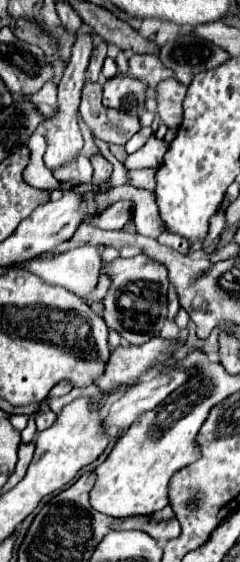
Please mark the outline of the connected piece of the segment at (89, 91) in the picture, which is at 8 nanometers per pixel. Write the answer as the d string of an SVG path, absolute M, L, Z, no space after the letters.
M86 79L80 99L80 117L94 137L106 143L126 143L140 129L140 121L102 103L102 85Z

